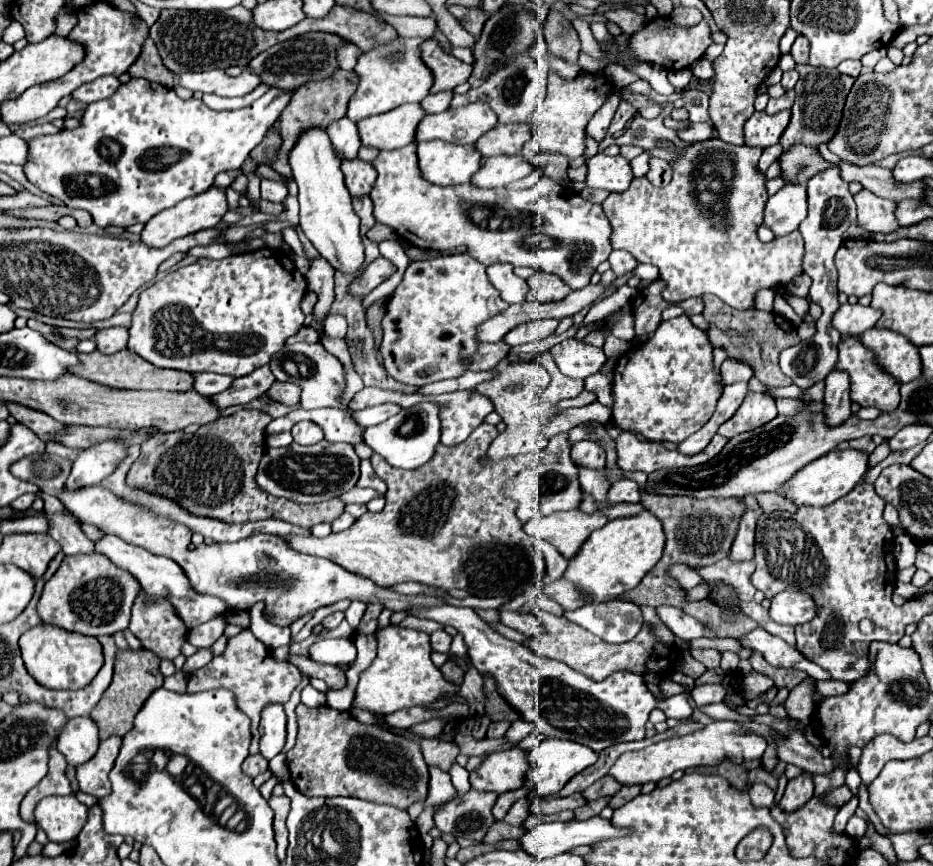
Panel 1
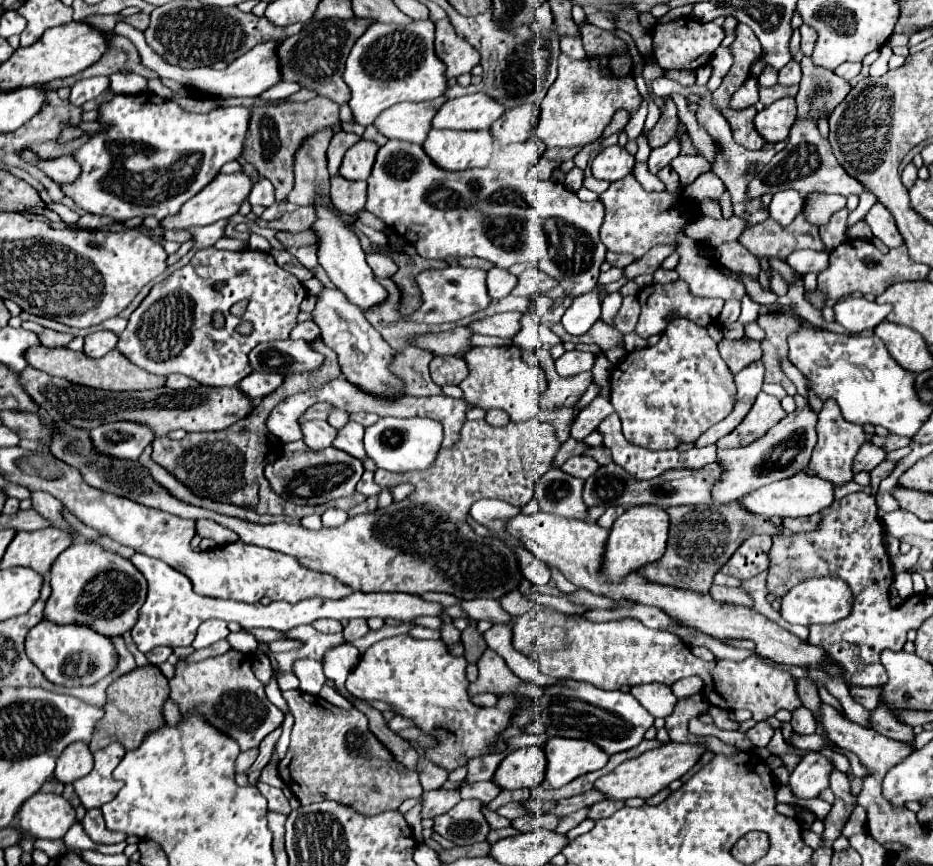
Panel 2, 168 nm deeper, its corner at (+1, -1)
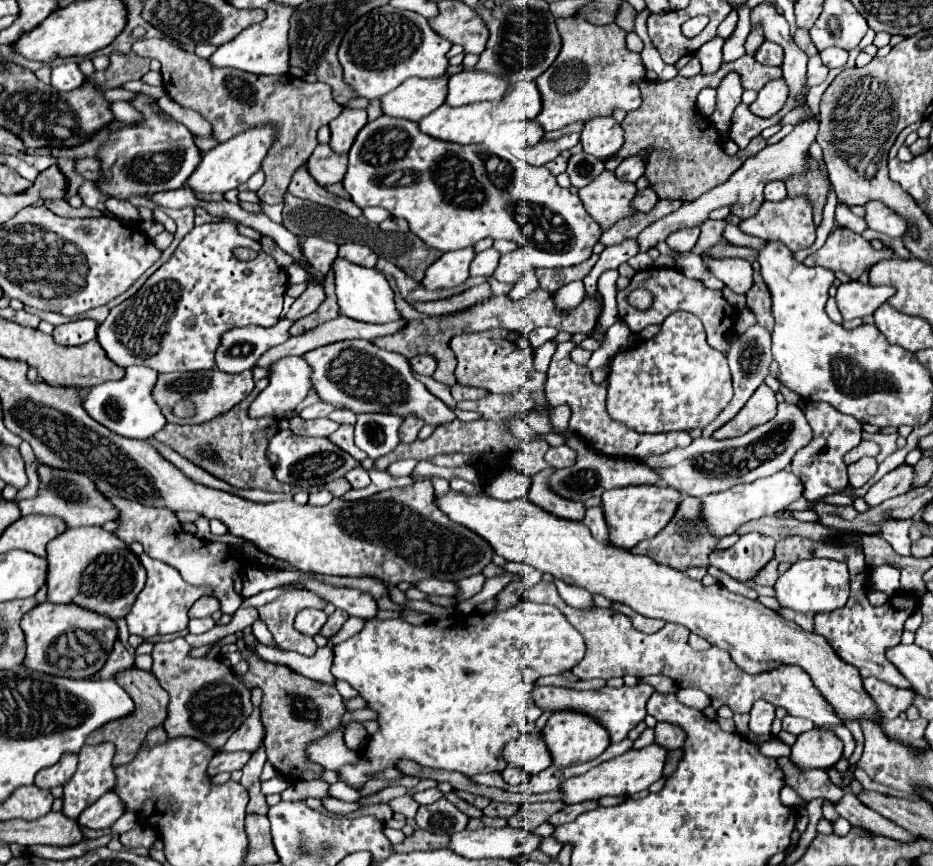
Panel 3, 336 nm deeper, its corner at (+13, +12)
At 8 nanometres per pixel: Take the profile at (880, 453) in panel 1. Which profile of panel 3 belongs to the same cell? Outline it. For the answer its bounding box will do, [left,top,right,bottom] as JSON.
[847,458,878,488]

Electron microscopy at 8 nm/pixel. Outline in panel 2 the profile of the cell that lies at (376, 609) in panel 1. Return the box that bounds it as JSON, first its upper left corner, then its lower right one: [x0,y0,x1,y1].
[343,619,369,641]

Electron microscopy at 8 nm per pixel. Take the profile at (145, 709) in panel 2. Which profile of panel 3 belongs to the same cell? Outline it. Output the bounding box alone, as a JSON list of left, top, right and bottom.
[87,668,169,764]

